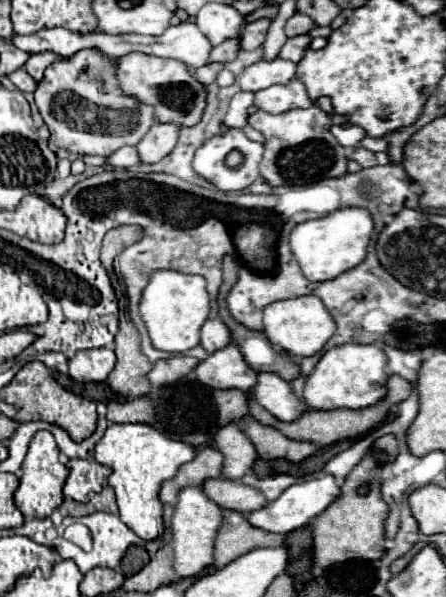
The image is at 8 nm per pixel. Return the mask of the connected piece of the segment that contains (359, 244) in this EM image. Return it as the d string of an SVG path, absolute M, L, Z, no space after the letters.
M344 207L320 219L298 223L290 233L290 249L308 281L328 281L364 261L372 231L372 215L366 209Z

